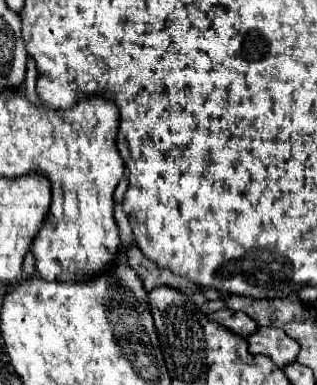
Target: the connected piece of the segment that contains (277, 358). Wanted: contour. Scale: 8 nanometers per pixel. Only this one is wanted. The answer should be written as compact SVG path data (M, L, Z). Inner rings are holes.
M258 328L252 336L246 338L250 344L252 354L266 354L272 358L272 362L278 368L284 368L284 364L292 364L300 352L300 344L286 336L280 328Z

